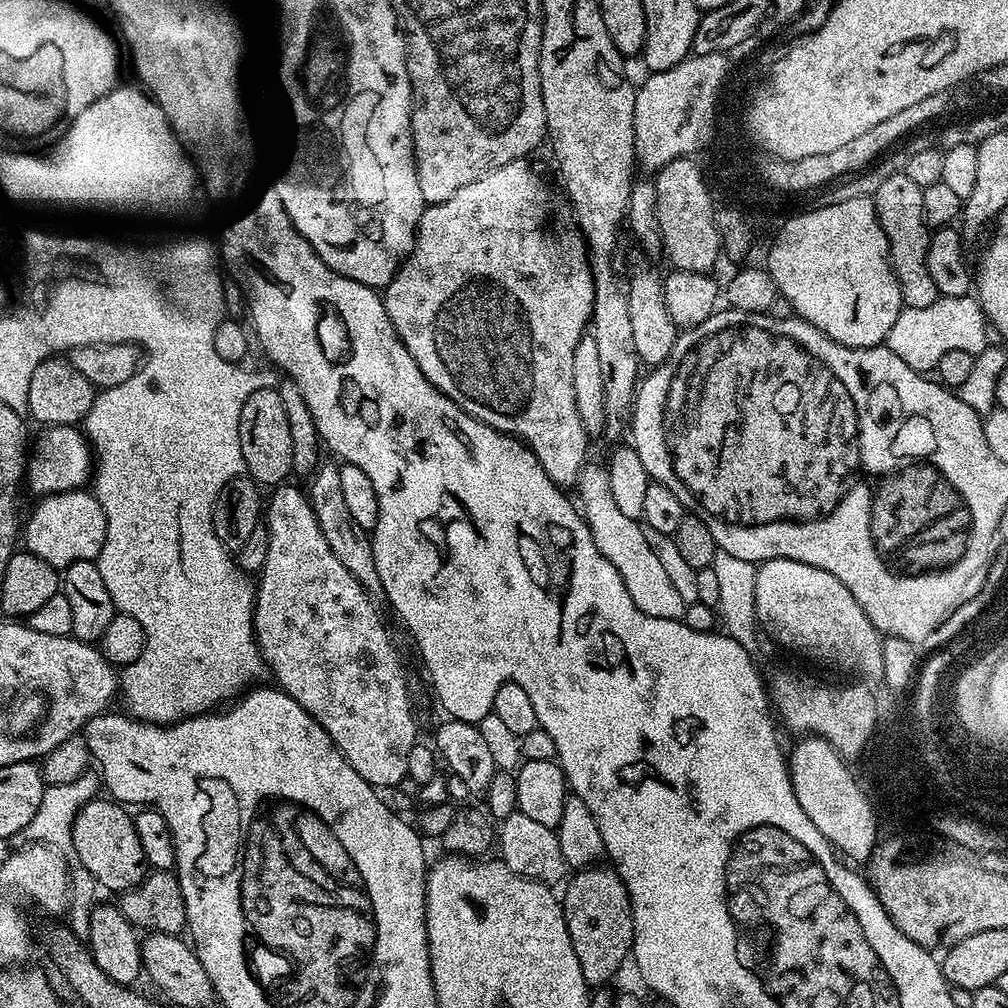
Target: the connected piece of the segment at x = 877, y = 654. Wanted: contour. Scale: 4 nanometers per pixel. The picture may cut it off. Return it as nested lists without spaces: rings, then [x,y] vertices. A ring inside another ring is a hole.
[[[766,560],[757,567],[756,619],[772,631],[772,636],[780,644],[793,648],[796,652],[809,652],[812,656],[821,656],[824,660],[833,660],[836,664],[845,664],[848,668],[857,668],[874,678],[882,670],[882,633],[866,618],[862,606],[858,606],[854,594],[826,570],[793,560]]]

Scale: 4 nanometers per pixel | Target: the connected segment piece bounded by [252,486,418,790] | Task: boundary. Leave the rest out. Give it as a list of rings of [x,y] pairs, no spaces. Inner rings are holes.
[[[276,486],[271,489],[272,497],[266,500],[266,525],[269,532],[269,549],[266,553],[266,560],[263,568],[258,573],[258,587],[256,590],[256,609],[252,612],[252,630],[256,634],[256,642],[260,646],[260,655],[266,665],[267,671],[272,671],[272,676],[277,685],[288,695],[302,706],[316,719],[330,734],[332,745],[362,774],[366,783],[372,785],[377,790],[392,788],[395,784],[405,783],[408,771],[406,770],[406,757],[410,755],[410,750],[418,742],[416,736],[416,712],[412,709],[412,692],[408,689],[408,676],[404,673],[404,660],[400,657],[400,652],[396,649],[396,644],[392,641],[392,636],[388,633],[388,628],[384,625],[384,620],[380,617],[380,612],[376,609],[373,597],[362,585],[334,558],[334,550],[326,542],[322,534],[322,526],[318,526],[318,518],[314,514],[312,504],[308,501],[307,495],[296,488],[289,486]]]

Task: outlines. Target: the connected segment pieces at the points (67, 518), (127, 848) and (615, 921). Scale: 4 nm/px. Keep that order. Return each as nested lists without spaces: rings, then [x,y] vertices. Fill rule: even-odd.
[[[88,490],[54,492],[41,500],[44,501],[33,510],[28,525],[22,528],[27,551],[38,554],[42,562],[50,562],[57,570],[69,568],[74,562],[96,560],[106,542],[108,519],[95,495]]]
[[[90,798],[78,810],[71,851],[80,859],[79,867],[90,873],[101,889],[109,888],[113,894],[119,894],[138,886],[150,869],[144,862],[133,813],[111,798],[103,799]]]
[[[584,866],[579,869],[580,872],[568,884],[568,889],[565,890],[564,896],[562,892],[562,907],[564,909],[564,917],[566,918],[566,930],[570,930],[570,946],[574,946],[574,958],[578,958],[578,966],[582,966],[582,978],[588,983],[589,989],[600,990],[605,987],[604,984],[616,971],[620,968],[620,963],[625,959],[629,959],[632,950],[632,903],[628,897],[626,886],[622,882],[622,878],[617,874],[615,868],[611,866]]]

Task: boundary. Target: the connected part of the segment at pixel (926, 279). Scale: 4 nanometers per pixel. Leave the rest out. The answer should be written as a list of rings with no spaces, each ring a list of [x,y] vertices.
[[[896,170],[876,188],[874,195],[876,217],[888,239],[888,260],[892,264],[892,273],[900,287],[900,303],[909,308],[930,306],[937,298],[934,278],[930,278],[930,270],[926,270],[926,250],[930,229],[923,214],[923,189],[910,178],[906,178],[903,170]]]

